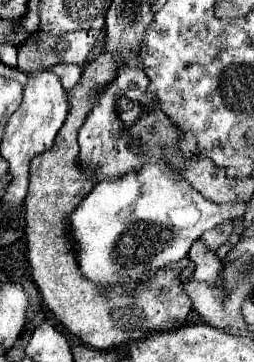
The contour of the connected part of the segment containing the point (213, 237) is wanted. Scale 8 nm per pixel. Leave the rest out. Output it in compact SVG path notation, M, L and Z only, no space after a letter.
M223 221L219 227L203 233L201 239L203 239L205 245L215 253L215 251L231 237L231 231L233 231L233 223L231 223L231 221Z

